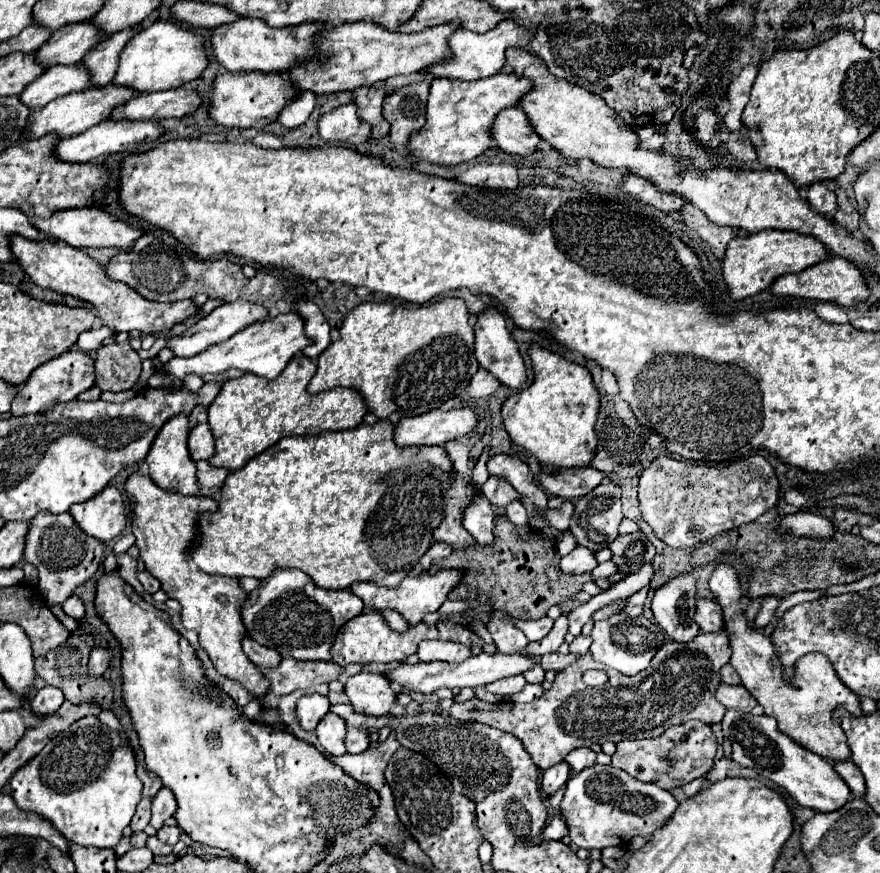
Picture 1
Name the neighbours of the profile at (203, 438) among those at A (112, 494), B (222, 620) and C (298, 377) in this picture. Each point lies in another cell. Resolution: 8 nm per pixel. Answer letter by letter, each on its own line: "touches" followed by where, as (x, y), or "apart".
A: apart
B: touches (187, 448)
C: touches (213, 440)

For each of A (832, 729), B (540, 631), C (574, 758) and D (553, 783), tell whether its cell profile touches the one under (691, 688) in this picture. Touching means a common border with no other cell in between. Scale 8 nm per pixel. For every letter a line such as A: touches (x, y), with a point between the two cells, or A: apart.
A: touches (729, 643)
B: apart
C: touches (575, 750)
D: touches (552, 765)

